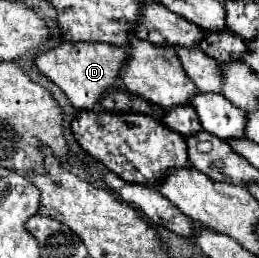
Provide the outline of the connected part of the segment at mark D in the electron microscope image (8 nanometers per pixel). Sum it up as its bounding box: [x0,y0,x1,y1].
[35,42,127,110]

